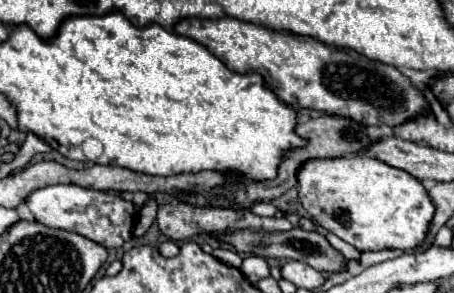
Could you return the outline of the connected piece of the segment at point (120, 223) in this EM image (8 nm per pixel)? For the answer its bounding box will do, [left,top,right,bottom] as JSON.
[24,185,136,249]

